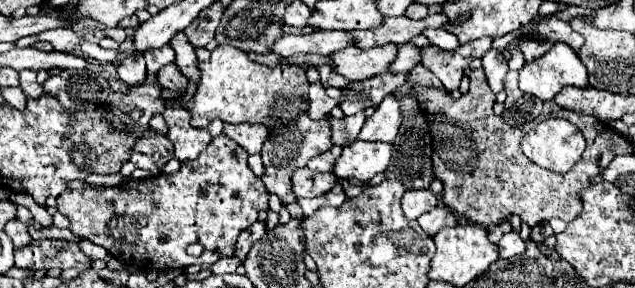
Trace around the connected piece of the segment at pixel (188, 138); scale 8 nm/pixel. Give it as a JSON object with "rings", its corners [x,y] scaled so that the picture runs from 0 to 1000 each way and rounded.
{"rings":[[[258,344],[255,406],[265,427],[265,476],[274,497],[274,545],[283,559],[309,552],[337,476],[350,462],[350,413],[337,413],[328,441],[309,448],[299,434],[299,385],[280,365],[274,344]]]}

